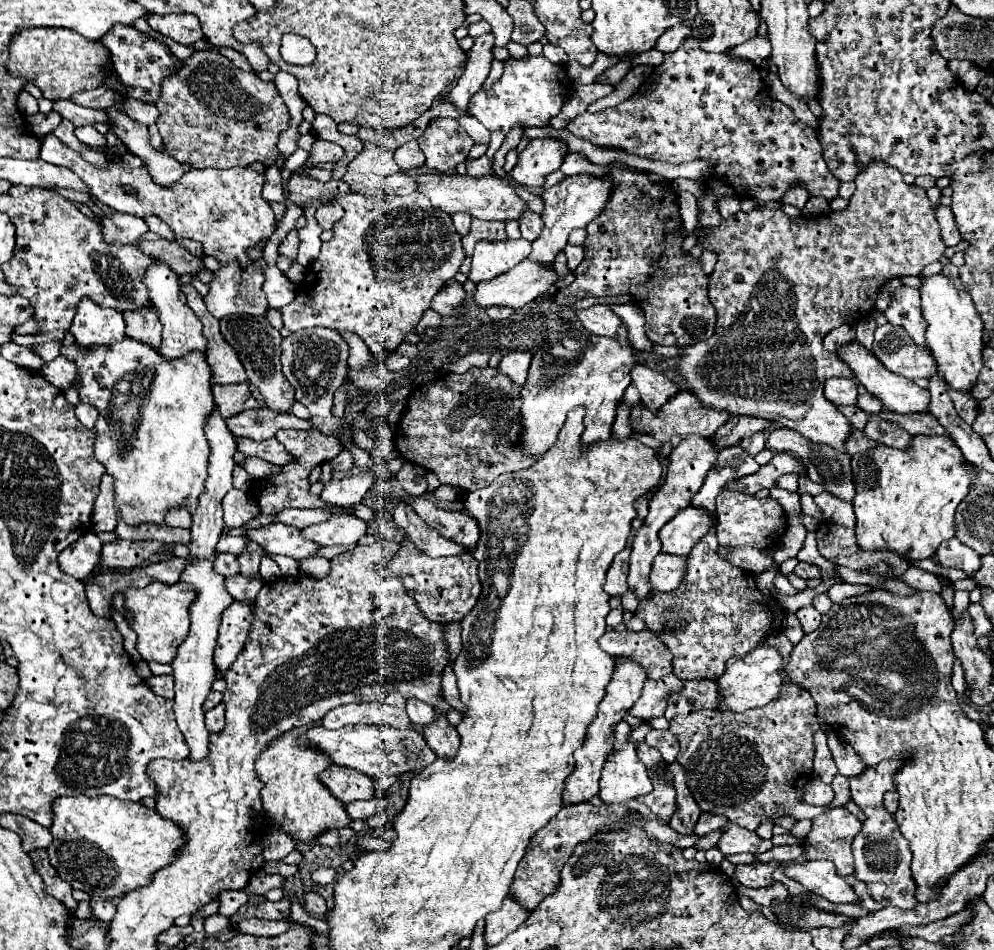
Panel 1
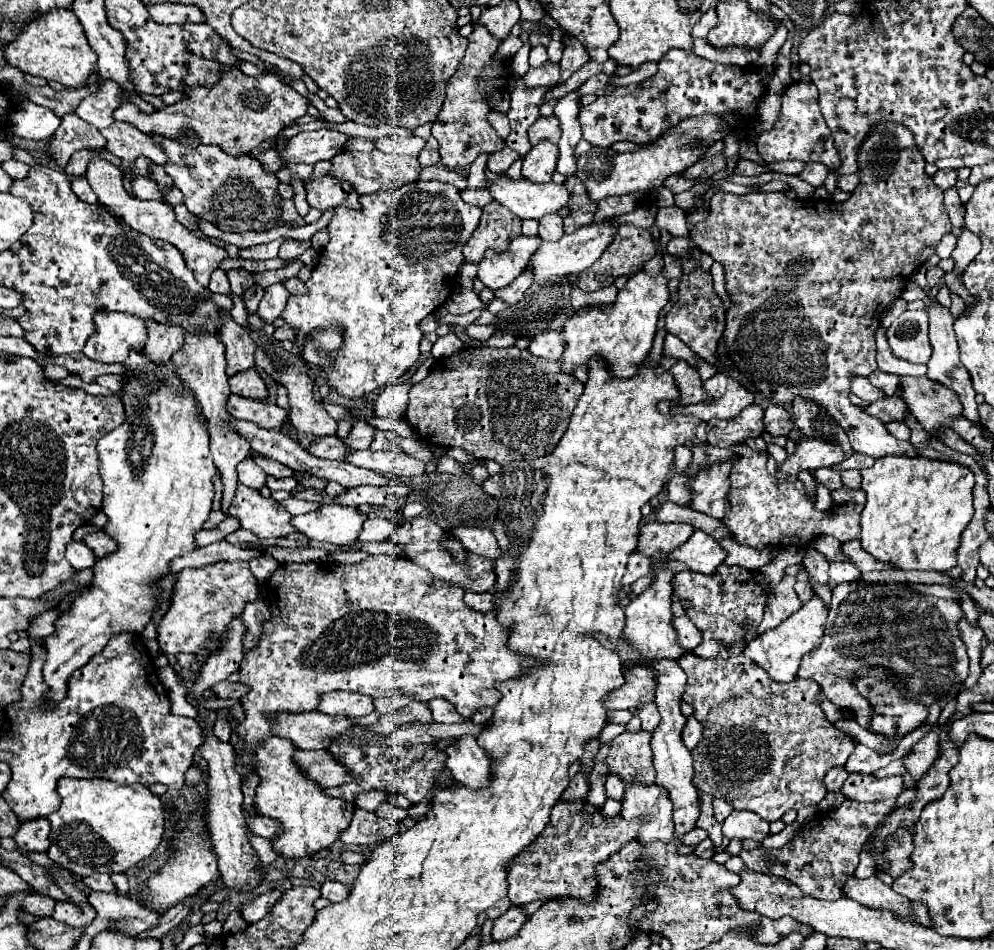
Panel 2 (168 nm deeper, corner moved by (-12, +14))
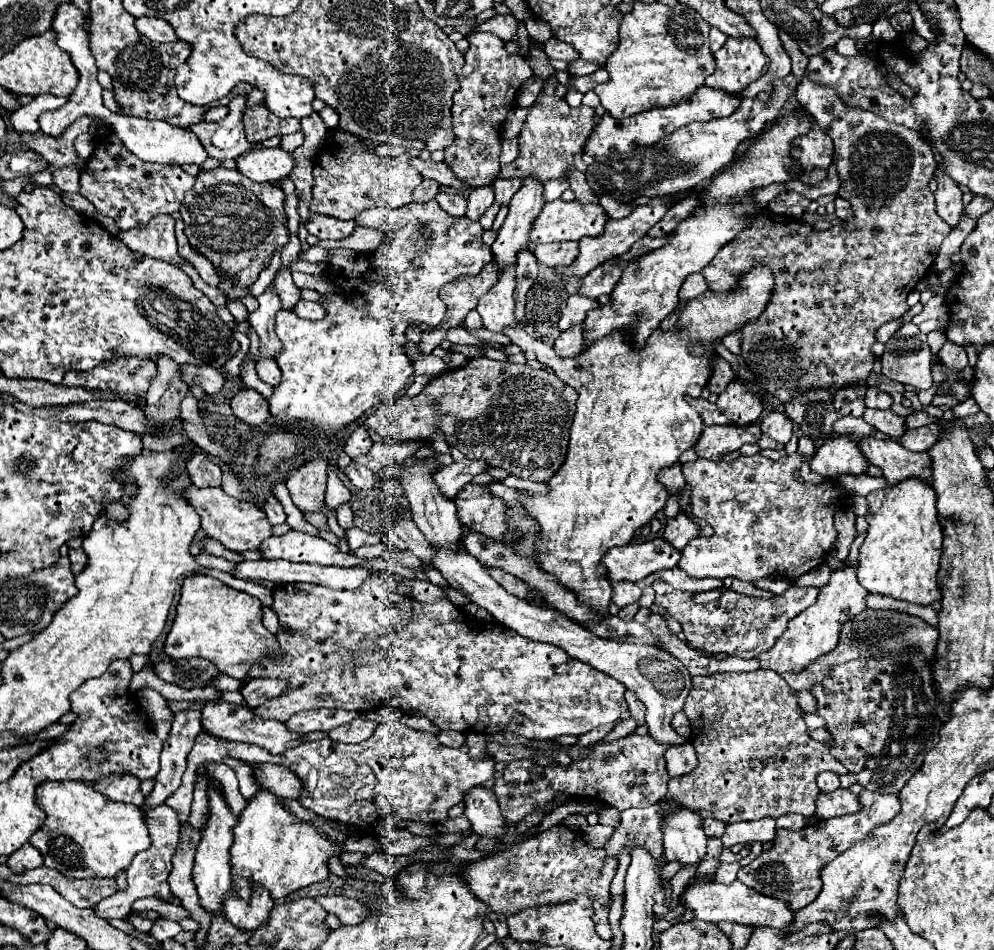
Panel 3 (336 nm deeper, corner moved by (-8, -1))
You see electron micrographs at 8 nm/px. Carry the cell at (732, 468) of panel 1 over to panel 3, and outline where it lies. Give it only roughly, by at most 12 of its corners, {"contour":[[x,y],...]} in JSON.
{"contour":[[682,509],[668,517],[664,539],[682,549],[700,525]]}

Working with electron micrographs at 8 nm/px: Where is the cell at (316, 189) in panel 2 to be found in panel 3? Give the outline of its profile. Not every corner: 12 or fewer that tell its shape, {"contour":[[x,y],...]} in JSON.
{"contour":[[312,213],[306,229],[318,239],[352,235],[352,219]]}

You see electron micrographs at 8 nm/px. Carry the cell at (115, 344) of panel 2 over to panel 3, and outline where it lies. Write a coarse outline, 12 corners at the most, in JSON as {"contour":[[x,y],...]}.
{"contour":[[108,359],[62,385],[108,389],[132,403],[154,375],[152,359]]}

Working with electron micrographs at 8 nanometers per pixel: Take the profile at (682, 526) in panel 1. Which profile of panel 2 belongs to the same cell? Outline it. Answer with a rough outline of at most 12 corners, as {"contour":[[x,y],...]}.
{"contour":[[646,522],[638,554],[668,556],[682,546],[690,524]]}

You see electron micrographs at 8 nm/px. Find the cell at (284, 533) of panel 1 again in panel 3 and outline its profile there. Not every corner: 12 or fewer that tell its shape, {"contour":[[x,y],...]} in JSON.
{"contour":[[188,487],[202,529],[230,551],[272,537],[266,513],[222,487]]}

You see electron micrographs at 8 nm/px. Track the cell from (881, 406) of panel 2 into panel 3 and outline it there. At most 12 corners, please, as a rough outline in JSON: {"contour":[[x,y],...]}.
{"contour":[[840,417],[838,435],[872,435],[876,429],[862,417]]}

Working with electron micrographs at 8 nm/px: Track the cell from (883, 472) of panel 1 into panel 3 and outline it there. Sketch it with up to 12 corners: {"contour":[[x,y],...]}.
{"contour":[[932,485],[868,497],[856,577],[932,605],[944,527]]}

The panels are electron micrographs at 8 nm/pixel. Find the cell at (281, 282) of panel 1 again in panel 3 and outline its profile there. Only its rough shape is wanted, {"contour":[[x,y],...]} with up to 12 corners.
{"contour":[[300,299],[292,311],[304,319],[322,319],[320,303]]}

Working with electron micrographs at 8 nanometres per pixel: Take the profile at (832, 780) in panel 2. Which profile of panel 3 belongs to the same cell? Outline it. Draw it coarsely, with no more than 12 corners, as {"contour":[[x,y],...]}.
{"contour":[[830,771],[818,775],[820,791],[836,791],[840,781]]}

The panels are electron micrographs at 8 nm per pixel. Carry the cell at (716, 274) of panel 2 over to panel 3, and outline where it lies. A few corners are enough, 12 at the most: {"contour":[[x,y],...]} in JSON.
{"contour":[[740,333],[724,335],[722,341],[734,355],[740,353]]}

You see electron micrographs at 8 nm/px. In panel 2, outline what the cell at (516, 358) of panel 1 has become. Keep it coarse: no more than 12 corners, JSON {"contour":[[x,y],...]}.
{"contour":[[560,330],[536,336],[528,350],[548,360],[560,360],[564,338]]}

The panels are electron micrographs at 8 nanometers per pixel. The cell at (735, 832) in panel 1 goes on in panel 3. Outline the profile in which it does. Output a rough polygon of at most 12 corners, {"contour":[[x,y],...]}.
{"contour":[[776,821],[726,825],[724,847],[774,841]]}

